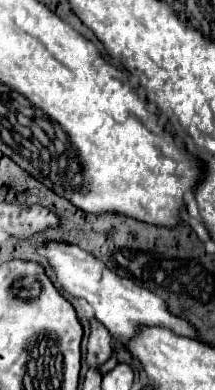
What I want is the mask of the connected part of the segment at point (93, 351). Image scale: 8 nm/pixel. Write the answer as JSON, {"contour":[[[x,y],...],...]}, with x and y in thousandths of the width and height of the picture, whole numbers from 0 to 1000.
{"contour":[[[423,815],[423,862],[405,882],[405,933],[414,938],[470,938],[516,913],[516,856],[470,826]]]}

